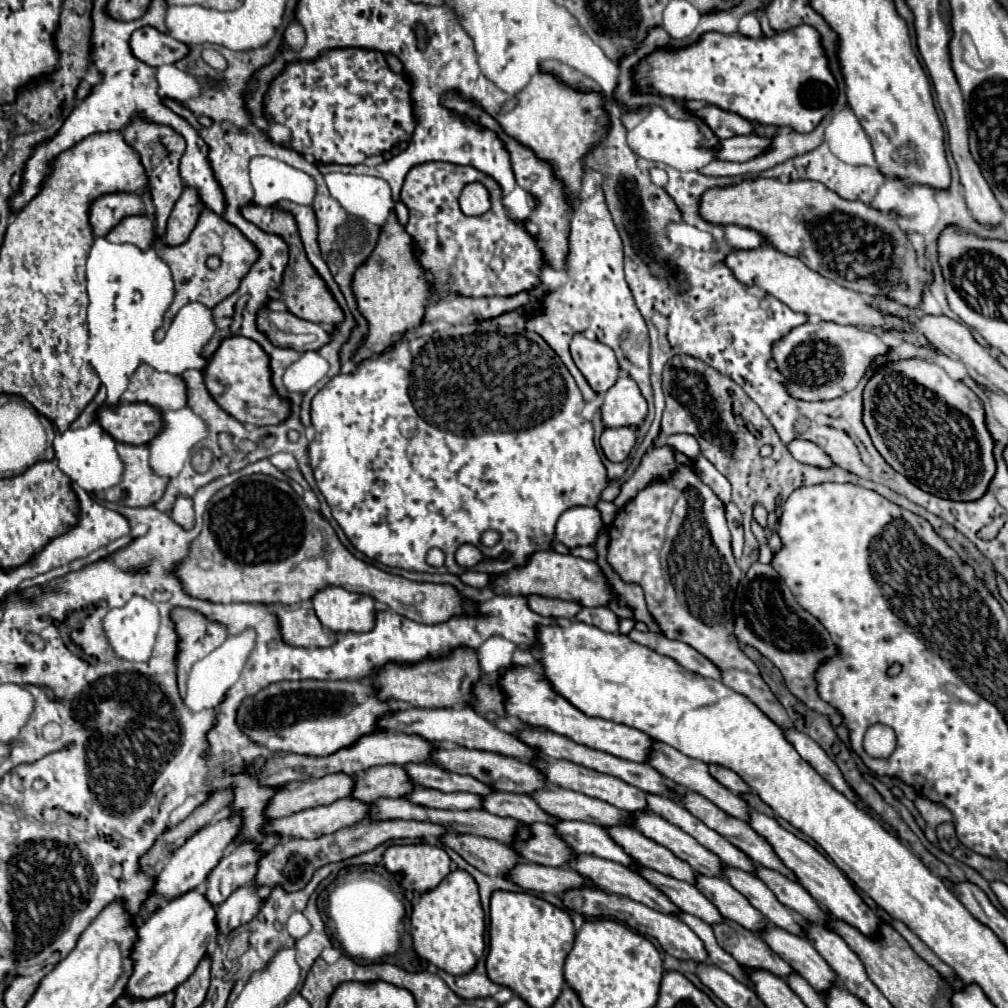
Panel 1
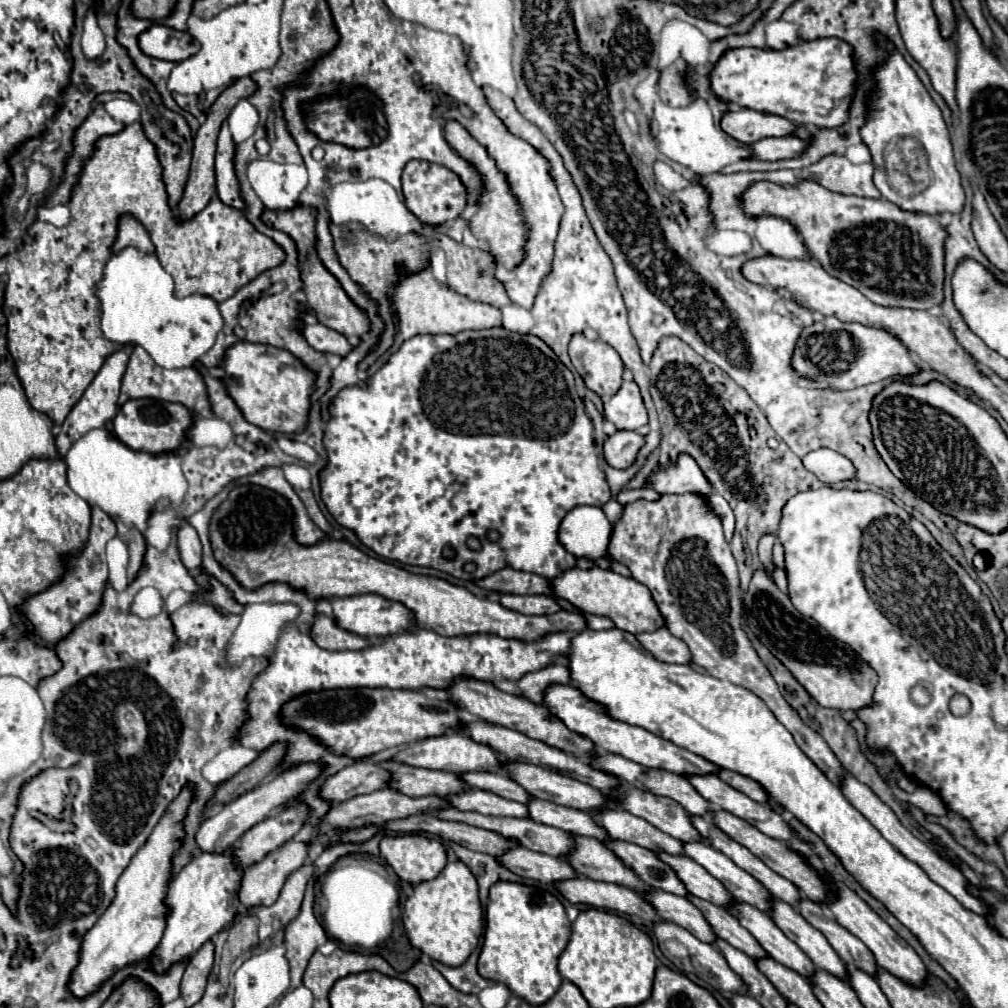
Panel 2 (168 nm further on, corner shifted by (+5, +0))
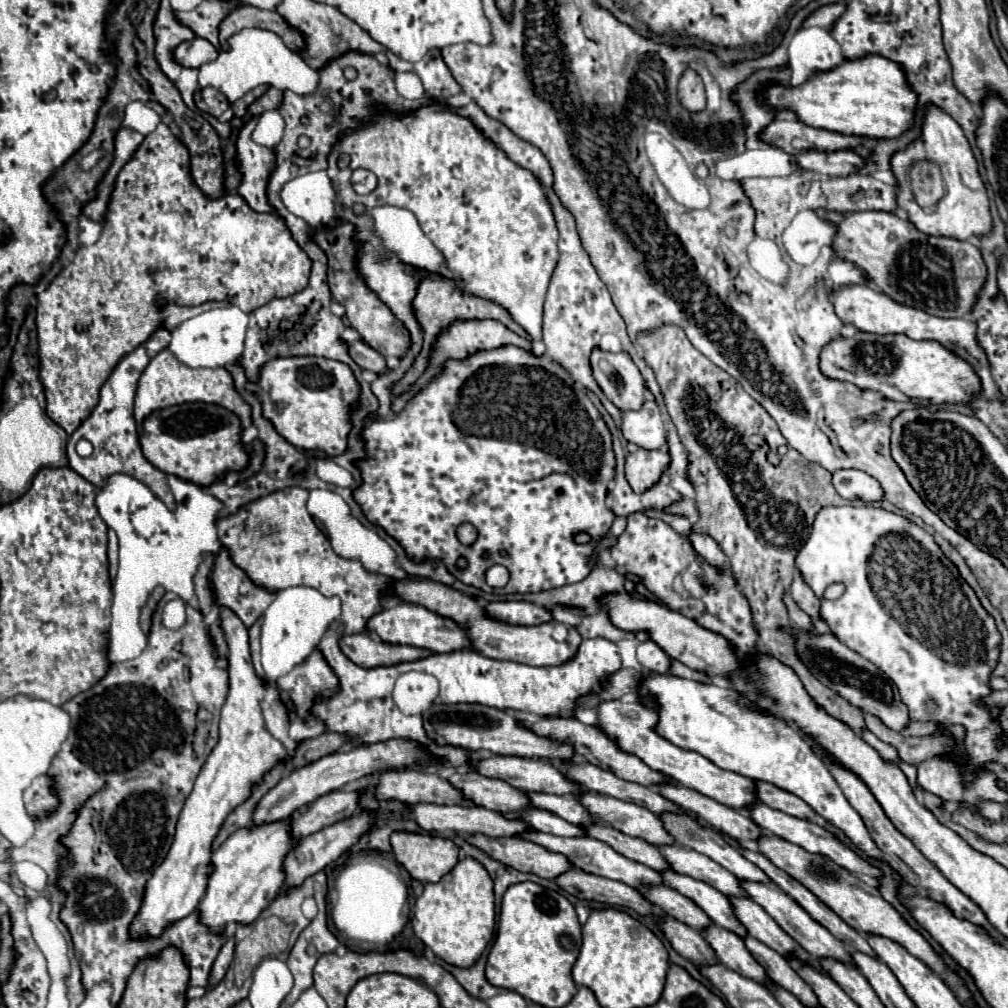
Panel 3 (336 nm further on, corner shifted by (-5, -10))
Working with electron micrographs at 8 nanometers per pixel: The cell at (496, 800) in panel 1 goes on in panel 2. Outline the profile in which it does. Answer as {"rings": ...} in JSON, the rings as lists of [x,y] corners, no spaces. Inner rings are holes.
{"rings":[[[531,800],[527,806],[529,806],[529,816],[535,822],[573,832],[577,836],[589,836],[589,838],[597,838],[603,842],[611,840],[611,836],[607,836],[607,832],[603,832],[603,828],[599,828],[599,824],[591,820],[589,812],[581,812],[575,808],[563,808],[547,800]]]}

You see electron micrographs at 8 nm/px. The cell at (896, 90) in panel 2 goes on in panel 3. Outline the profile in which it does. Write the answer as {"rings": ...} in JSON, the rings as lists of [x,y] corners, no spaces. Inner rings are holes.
{"rings":[[[927,104],[927,112],[921,124],[921,136],[907,144],[903,150],[891,156],[891,170],[897,178],[897,206],[903,208],[909,216],[909,222],[915,224],[917,230],[929,236],[951,236],[957,240],[965,240],[969,236],[981,236],[991,232],[991,214],[989,214],[989,198],[985,184],[977,170],[977,160],[971,152],[971,146],[961,130],[961,126],[935,104]],[[917,160],[931,160],[939,164],[941,174],[945,178],[945,196],[939,200],[937,210],[933,214],[925,214],[911,194],[907,182],[907,168]]]}

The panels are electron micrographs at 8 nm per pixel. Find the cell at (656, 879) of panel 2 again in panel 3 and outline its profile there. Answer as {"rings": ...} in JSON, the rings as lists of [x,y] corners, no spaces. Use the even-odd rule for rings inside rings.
{"rings":[[[669,868],[661,870],[661,878],[663,878],[665,886],[669,886],[669,888],[677,890],[679,894],[687,896],[689,900],[693,900],[717,926],[721,926],[725,930],[733,930],[739,936],[747,934],[745,928],[737,922],[733,908],[729,904],[729,898],[723,896],[719,890],[711,888],[709,884],[705,884],[701,880],[695,880],[687,874],[679,874]]]}

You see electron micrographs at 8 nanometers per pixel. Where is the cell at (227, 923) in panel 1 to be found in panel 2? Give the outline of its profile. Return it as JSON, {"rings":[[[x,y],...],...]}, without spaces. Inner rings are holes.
{"rings":[[[289,840],[289,842],[285,842],[281,848],[277,848],[275,852],[269,852],[261,862],[249,866],[249,868],[245,870],[245,874],[243,874],[243,882],[241,882],[241,890],[239,890],[241,906],[243,906],[243,908],[251,908],[251,906],[271,906],[271,904],[277,900],[277,896],[279,896],[279,892],[281,892],[287,876],[289,876],[291,872],[295,872],[297,868],[301,868],[301,866],[307,862],[309,852],[311,852],[311,844],[307,844],[307,842],[297,842],[297,840]]]}

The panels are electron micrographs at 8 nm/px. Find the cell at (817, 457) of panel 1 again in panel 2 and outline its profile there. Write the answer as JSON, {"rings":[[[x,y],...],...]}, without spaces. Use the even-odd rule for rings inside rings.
{"rings":[[[819,448],[815,452],[809,452],[807,456],[803,456],[803,464],[825,484],[855,480],[855,466],[851,464],[851,460],[829,448]]]}

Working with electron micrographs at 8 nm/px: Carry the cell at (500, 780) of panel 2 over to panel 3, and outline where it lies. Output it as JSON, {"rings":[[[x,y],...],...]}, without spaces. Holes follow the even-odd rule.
{"rings":[[[525,792],[533,808],[547,810],[555,816],[561,816],[563,820],[571,824],[589,824],[593,818],[589,818],[589,812],[571,796],[557,796],[557,794],[545,794],[545,792]]]}

